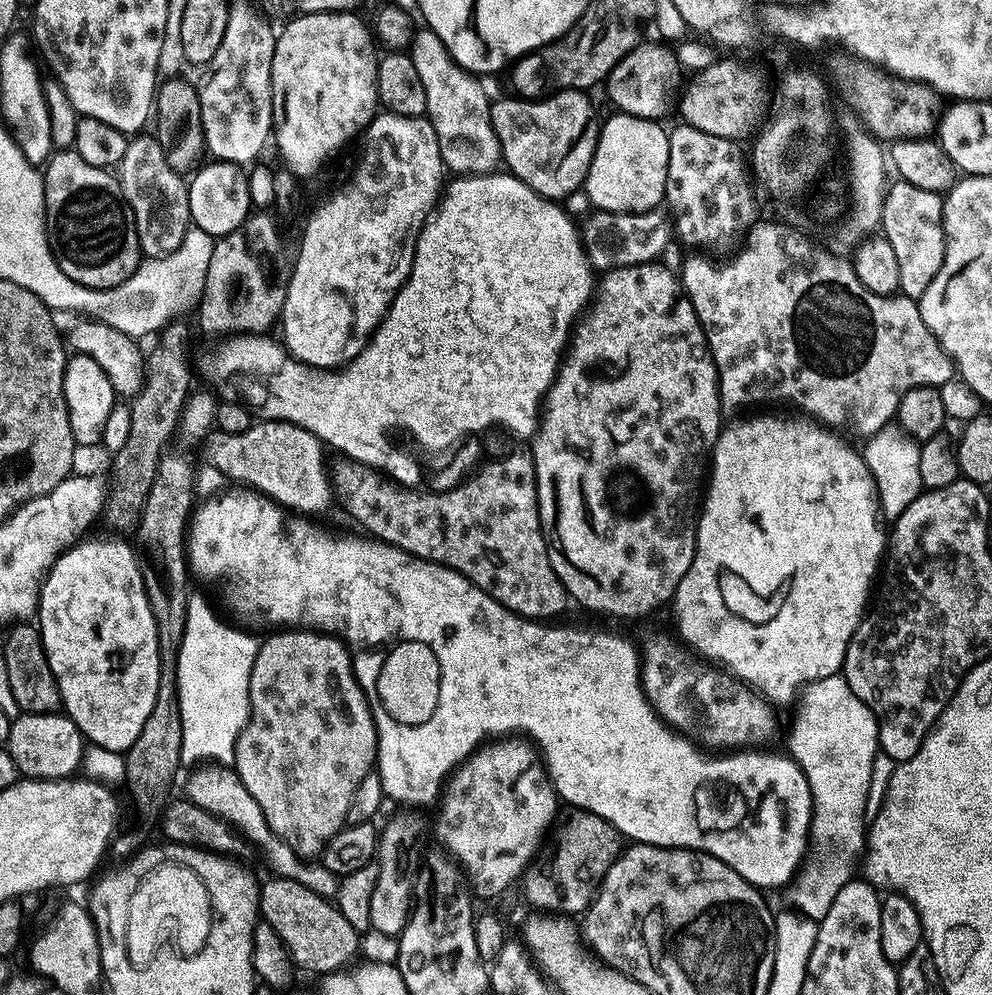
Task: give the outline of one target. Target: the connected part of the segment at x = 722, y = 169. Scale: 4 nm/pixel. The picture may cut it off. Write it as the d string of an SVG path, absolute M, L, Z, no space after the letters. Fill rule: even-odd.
M685 122L680 126L673 127L668 134L670 162L664 191L666 208L668 204L672 211L675 239L677 236L686 247L694 248L690 250L728 248L754 219L754 184L745 157L740 157L741 145L726 137L704 133Z

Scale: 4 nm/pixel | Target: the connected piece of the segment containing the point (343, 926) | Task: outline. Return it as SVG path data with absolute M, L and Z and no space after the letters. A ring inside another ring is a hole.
M272 878L272 881L266 883L260 889L260 916L263 923L274 926L278 938L288 947L288 953L292 956L292 963L297 969L305 968L308 972L320 972L327 974L337 971L349 963L348 960L355 952L362 940L361 933L358 933L342 918L342 914L336 909L335 903L331 899L314 894L306 886L302 886L293 880L283 878Z

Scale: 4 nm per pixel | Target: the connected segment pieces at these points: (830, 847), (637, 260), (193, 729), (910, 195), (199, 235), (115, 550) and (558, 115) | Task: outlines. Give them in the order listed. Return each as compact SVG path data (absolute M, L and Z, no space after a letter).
M840 674L815 680L813 684L805 684L799 693L795 708L790 756L803 770L812 795L812 823L810 851L796 875L783 889L782 895L788 899L787 907L791 911L799 912L801 916L819 922L822 918L826 918L826 910L834 906L834 898L838 898L838 890L842 890L842 886L848 883L853 875L852 859L855 856L857 859L866 847L864 811L868 808L868 795L872 792L872 771L876 768L880 735L874 714L864 705L862 698L858 698L858 694L850 690L850 686Z
M653 210L642 213L602 212L589 213L581 223L579 236L587 262L593 269L604 272L614 267L651 263L659 256L670 240L667 217Z
M189 607L186 634L176 663L176 685L180 687L182 710L181 761L217 762L228 766L235 761L236 743L248 721L248 695L250 694L250 670L254 666L257 645L243 640L232 628L227 628L208 608Z
M903 182L889 187L884 193L884 204L881 210L879 227L882 234L890 242L894 255L898 258L899 291L912 300L919 301L922 294L926 294L926 286L934 282L934 274L942 270L944 261L944 202L939 192L918 190L918 186L910 186Z
M192 226L186 238L182 238L182 246L178 246L178 250L169 256L141 259L136 273L124 283L124 293L119 297L122 303L116 313L116 320L120 322L120 332L133 338L148 336L156 331L159 333L169 323L167 320L171 316L186 311L191 304L192 307L199 305L200 299L204 297L204 283L213 254L214 238Z
M88 540L85 544L76 542L71 545L61 556L56 558L51 572L44 579L44 586L40 590L40 607L38 609L38 627L40 629L40 637L42 638L42 646L46 650L46 658L50 662L50 670L54 674L54 678L58 682L58 690L60 691L60 703L63 711L69 718L75 722L76 729L80 731L80 735L84 737L88 744L97 744L111 752L127 753L130 746L134 746L134 738L138 738L138 734L142 734L142 725L146 723L146 718L150 718L150 710L154 710L154 698L158 698L158 682L160 681L160 651L158 650L158 630L154 626L154 614L150 610L150 602L146 598L146 590L144 589L144 579L140 573L141 561L138 556L132 553L132 548L128 544L119 544L116 540Z
M584 90L559 91L538 100L511 98L500 100L497 104L495 101L491 105L494 134L500 143L500 153L506 168L508 164L507 171L546 200L560 202L571 192L581 191L588 176L588 167L596 153L602 123L601 117L596 117L596 108L588 96L591 95Z

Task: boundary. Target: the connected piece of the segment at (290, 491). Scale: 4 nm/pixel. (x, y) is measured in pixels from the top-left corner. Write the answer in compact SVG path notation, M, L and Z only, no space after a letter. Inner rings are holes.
M260 420L252 422L242 433L212 434L207 437L208 460L232 482L249 486L265 496L271 497L277 504L300 514L320 512L328 503L333 503L334 493L330 487L330 478L326 473L326 462L322 460L322 442L306 429L297 424L288 424L285 420Z

